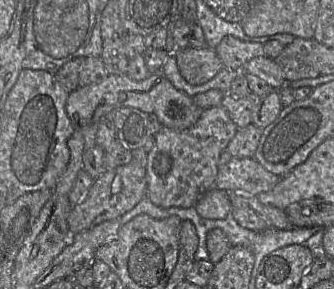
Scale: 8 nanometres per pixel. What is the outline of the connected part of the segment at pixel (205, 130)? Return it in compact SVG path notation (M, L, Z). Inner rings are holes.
M216 106L202 111L198 121L190 128L174 130L162 126L156 135L155 146L146 154L146 198L162 208L194 207L199 199L215 187L219 170L219 159L239 127L230 118L223 106Z

